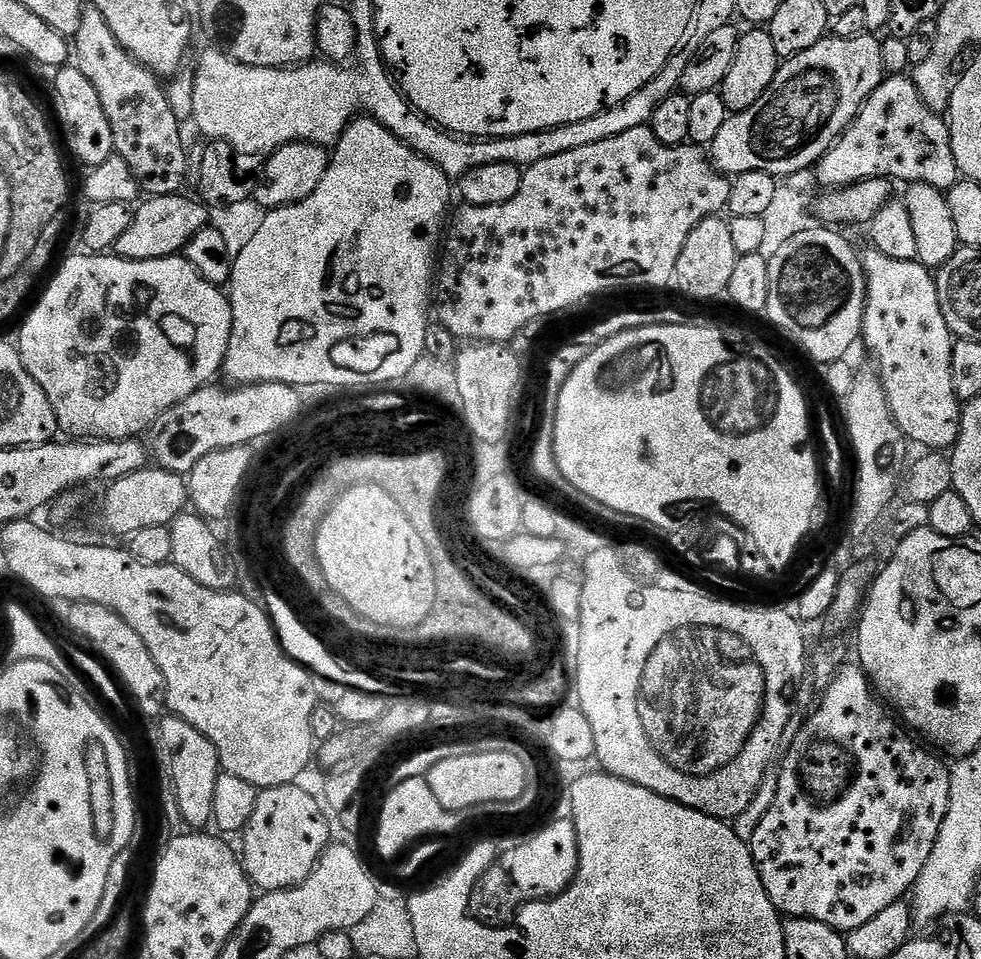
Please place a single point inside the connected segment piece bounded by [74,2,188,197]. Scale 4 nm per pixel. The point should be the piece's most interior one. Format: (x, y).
(146, 131)

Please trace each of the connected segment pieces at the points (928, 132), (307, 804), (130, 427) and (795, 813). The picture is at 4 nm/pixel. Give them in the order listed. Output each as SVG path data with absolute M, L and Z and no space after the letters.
M889 75L881 84L878 86L878 90L874 90L874 94L870 94L870 98L866 98L866 102L862 106L862 110L854 118L854 122L850 122L848 129L839 136L834 142L834 146L825 154L821 160L814 165L815 183L817 185L825 184L825 189L831 190L834 188L845 188L848 184L857 184L863 180L890 180L893 182L899 182L904 180L905 185L909 184L929 184L935 188L941 190L947 190L953 188L958 183L958 177L960 176L960 168L956 164L954 158L954 150L952 149L952 135L948 129L947 119L941 113L930 110L930 106L926 106L926 102L922 102L922 98L918 94L916 84L907 75Z
M296 784L266 788L260 792L258 806L244 828L242 863L248 879L261 893L297 888L314 870L330 843L328 820L321 801Z
M83 254L72 256L56 272L56 277L48 284L48 289L40 296L40 301L32 308L32 313L24 320L20 328L18 347L20 357L26 370L42 386L46 398L50 398L50 406L54 406L56 421L60 432L65 437L75 438L80 442L94 440L131 440L143 437L155 425L161 414L169 412L182 398L190 398L198 389L211 385L217 375L221 375L226 350L232 333L232 302L224 296L217 285L206 282L198 270L183 255L177 254L153 260L127 260L115 254Z
M845 663L843 668L836 671L835 678L828 683L828 689L819 697L817 704L820 705L813 710L812 717L801 726L800 733L793 740L788 753L787 750L783 753L784 761L782 761L783 756L779 761L781 764L780 768L778 764L776 772L778 788L774 794L774 802L770 802L770 810L766 810L766 818L758 822L758 830L754 830L750 847L756 869L762 878L762 886L766 886L766 894L770 902L774 902L781 917L810 918L814 922L822 922L826 926L835 928L841 934L847 934L854 931L856 927L865 926L866 922L877 917L892 903L907 897L916 887L918 874L922 874L922 866L926 866L926 858L930 858L930 850L934 850L934 842L938 842L938 834L942 830L942 822L950 806L952 773L949 765L947 763L944 765L945 761L935 751L929 750L923 743L915 744L911 740L913 737L895 719L892 721L888 717L889 709L878 699L877 693L864 675L864 669L855 663Z

